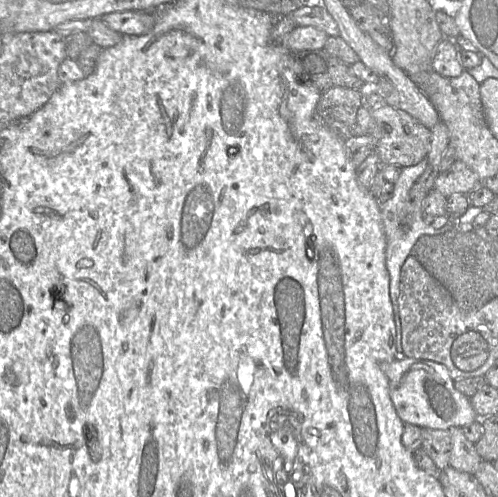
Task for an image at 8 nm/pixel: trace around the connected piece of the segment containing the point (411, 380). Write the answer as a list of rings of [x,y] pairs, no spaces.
[[[399,356],[385,367],[389,395],[399,418],[421,428],[444,429],[464,427],[480,420],[470,398],[454,386],[447,367],[441,363]]]

